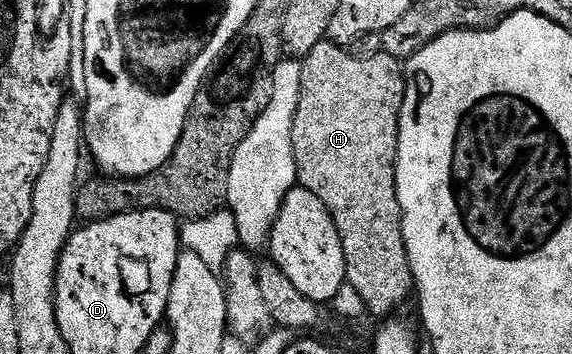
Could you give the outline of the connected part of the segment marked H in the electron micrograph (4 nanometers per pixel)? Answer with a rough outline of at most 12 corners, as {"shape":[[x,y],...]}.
{"shape":[[402,60],[302,62],[297,181],[370,316],[414,294],[397,196]]}

